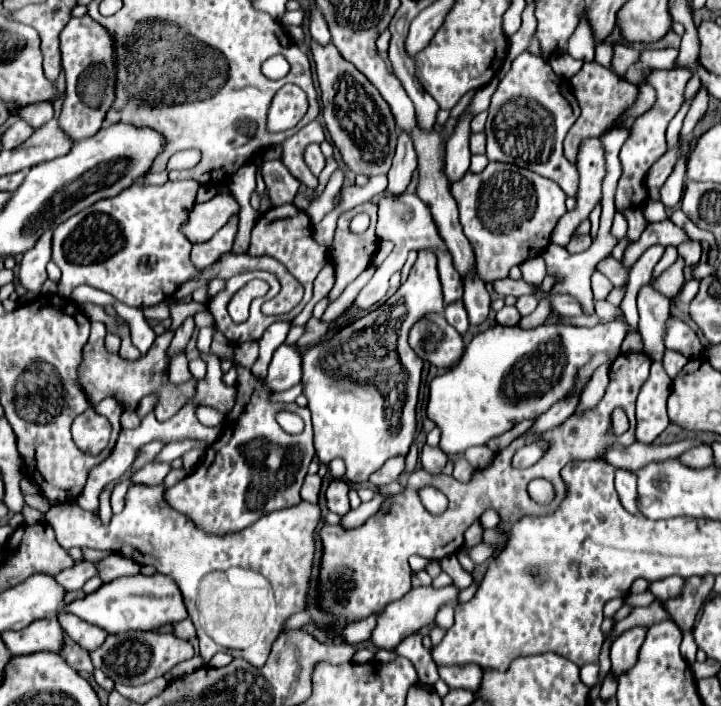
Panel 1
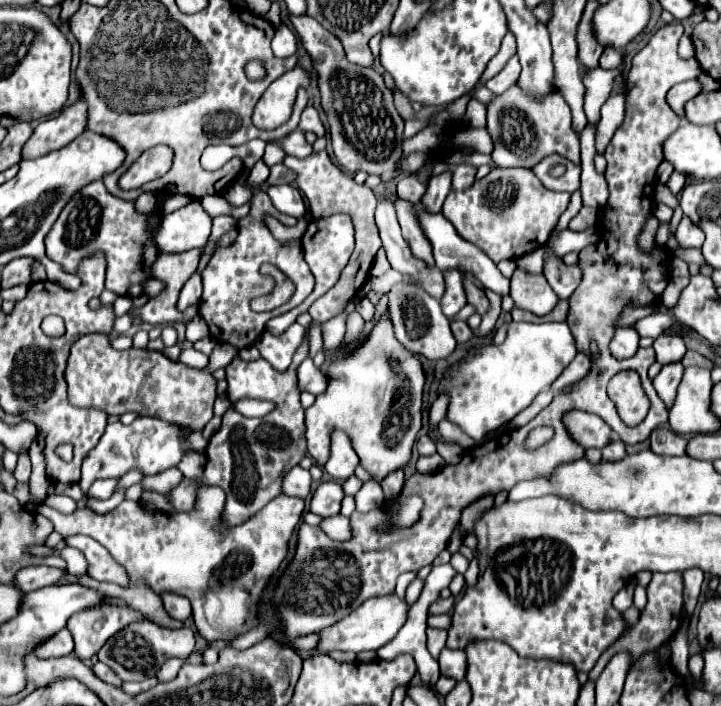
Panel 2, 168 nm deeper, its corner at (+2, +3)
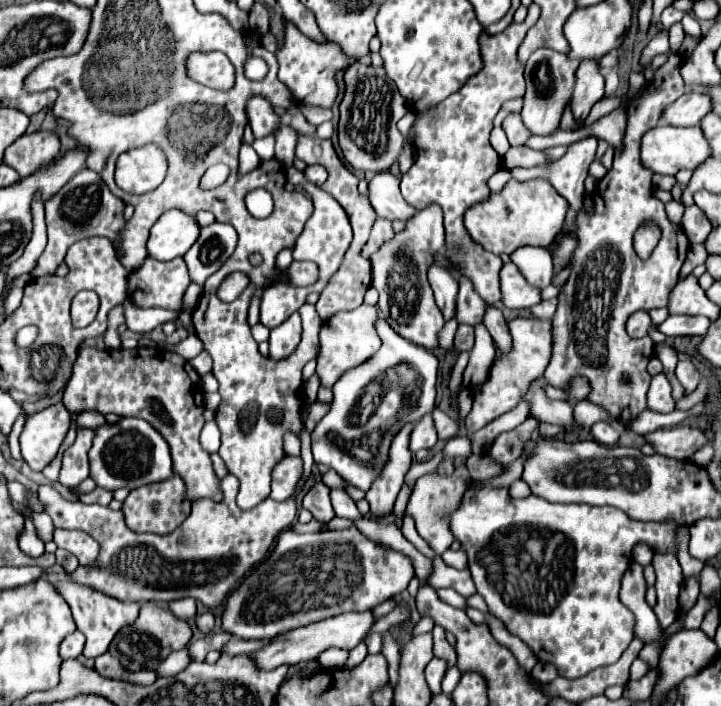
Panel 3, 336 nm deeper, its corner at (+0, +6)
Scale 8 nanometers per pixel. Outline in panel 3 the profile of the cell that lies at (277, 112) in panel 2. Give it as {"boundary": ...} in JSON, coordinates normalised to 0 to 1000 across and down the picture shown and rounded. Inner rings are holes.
{"boundary":[[[394,28],[394,62],[383,74],[388,102],[386,110],[397,125],[405,130],[411,147],[419,150],[444,150],[444,153],[460,153],[469,139],[469,113],[466,102],[480,99],[485,88],[494,88],[494,82],[483,79],[472,62],[466,59],[436,59],[433,54],[422,51],[402,28]]]}

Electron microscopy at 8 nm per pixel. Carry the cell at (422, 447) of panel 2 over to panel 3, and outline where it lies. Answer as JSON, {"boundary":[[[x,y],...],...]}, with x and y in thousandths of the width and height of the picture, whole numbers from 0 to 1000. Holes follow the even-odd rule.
{"boundary":[[[591,586],[585,589],[577,601],[574,601],[574,609],[569,612],[569,640],[574,643],[577,637],[585,637],[585,635],[599,635],[605,629],[605,606],[602,606],[602,598],[599,598],[599,589]]]}

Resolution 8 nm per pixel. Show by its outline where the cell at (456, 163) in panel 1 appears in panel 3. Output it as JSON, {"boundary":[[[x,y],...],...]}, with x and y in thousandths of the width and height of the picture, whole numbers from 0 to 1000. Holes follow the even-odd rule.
{"boundary":[[[594,292],[591,297],[577,300],[558,329],[549,329],[544,340],[533,343],[516,363],[516,405],[524,411],[527,425],[527,448],[552,470],[558,479],[585,490],[585,493],[607,493],[607,467],[616,462],[616,450],[610,436],[602,428],[599,408],[594,402],[594,380],[602,374],[602,363],[616,348],[616,320],[613,320],[613,297],[605,292]]]}

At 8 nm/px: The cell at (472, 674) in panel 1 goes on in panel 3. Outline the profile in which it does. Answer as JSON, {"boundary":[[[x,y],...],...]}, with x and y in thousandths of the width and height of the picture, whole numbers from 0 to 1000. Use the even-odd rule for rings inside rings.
{"boundary":[[[602,887],[599,890],[599,904],[602,904],[602,929],[616,932],[621,938],[621,943],[627,946],[632,941],[632,921],[630,921],[630,915],[621,912],[619,895],[610,887]]]}

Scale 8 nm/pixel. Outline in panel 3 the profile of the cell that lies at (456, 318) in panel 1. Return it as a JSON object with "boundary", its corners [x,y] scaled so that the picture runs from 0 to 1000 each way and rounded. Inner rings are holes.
{"boundary":[[[638,459],[635,467],[632,467],[632,476],[630,476],[630,490],[638,499],[644,499],[644,496],[652,499],[655,490],[657,490],[657,465],[646,462],[646,459]]]}

